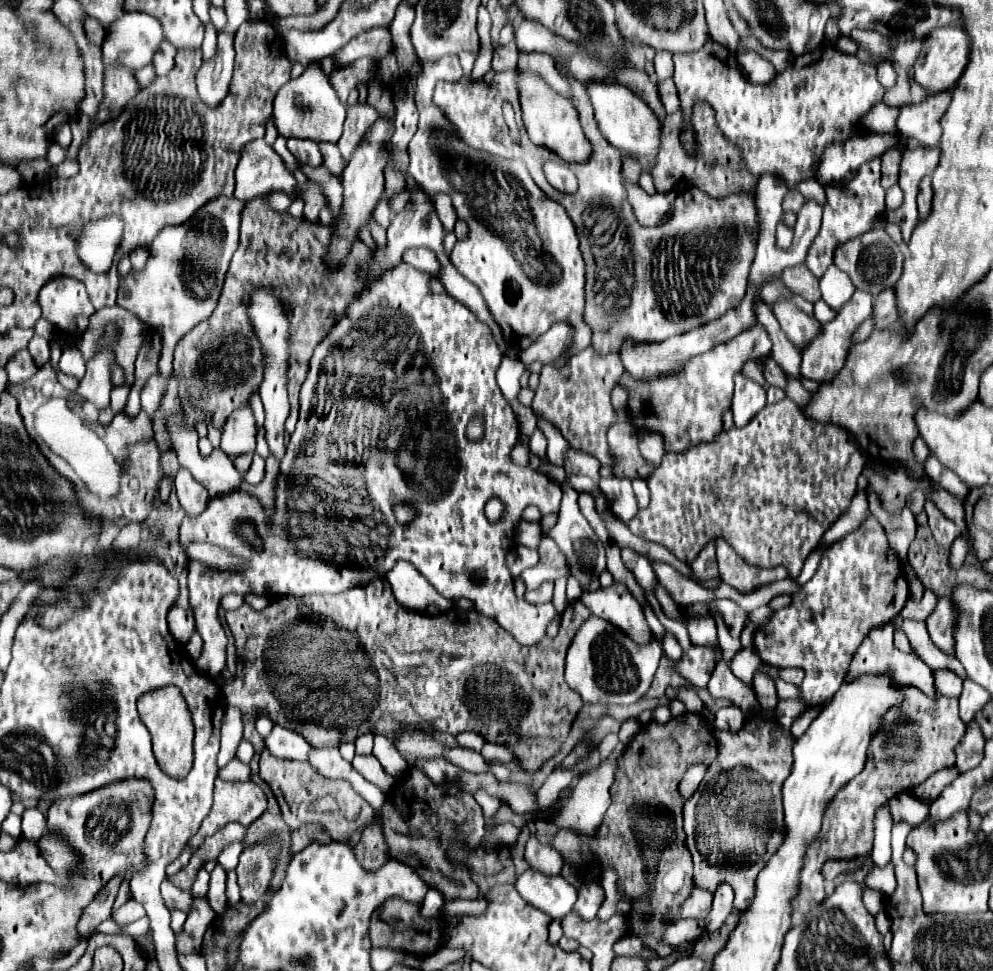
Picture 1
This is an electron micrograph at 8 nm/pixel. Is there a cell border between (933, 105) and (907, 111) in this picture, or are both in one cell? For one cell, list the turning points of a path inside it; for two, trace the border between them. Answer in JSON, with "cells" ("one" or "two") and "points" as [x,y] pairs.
{"cells":"one","points":[[919,111]]}

